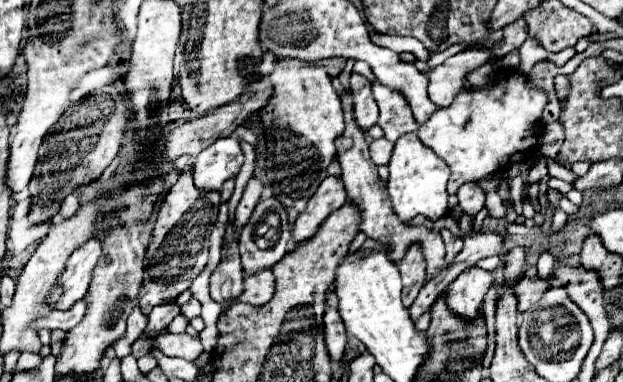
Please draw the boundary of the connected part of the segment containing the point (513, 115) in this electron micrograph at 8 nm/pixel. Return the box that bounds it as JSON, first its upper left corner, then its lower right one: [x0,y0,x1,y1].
[417,69,549,195]

